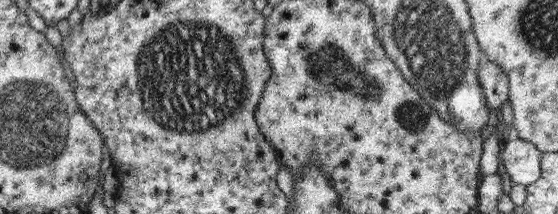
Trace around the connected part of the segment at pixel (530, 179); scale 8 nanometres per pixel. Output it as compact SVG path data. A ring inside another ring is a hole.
M512 135L502 147L500 157L512 185L527 186L538 180L541 152L528 141Z

